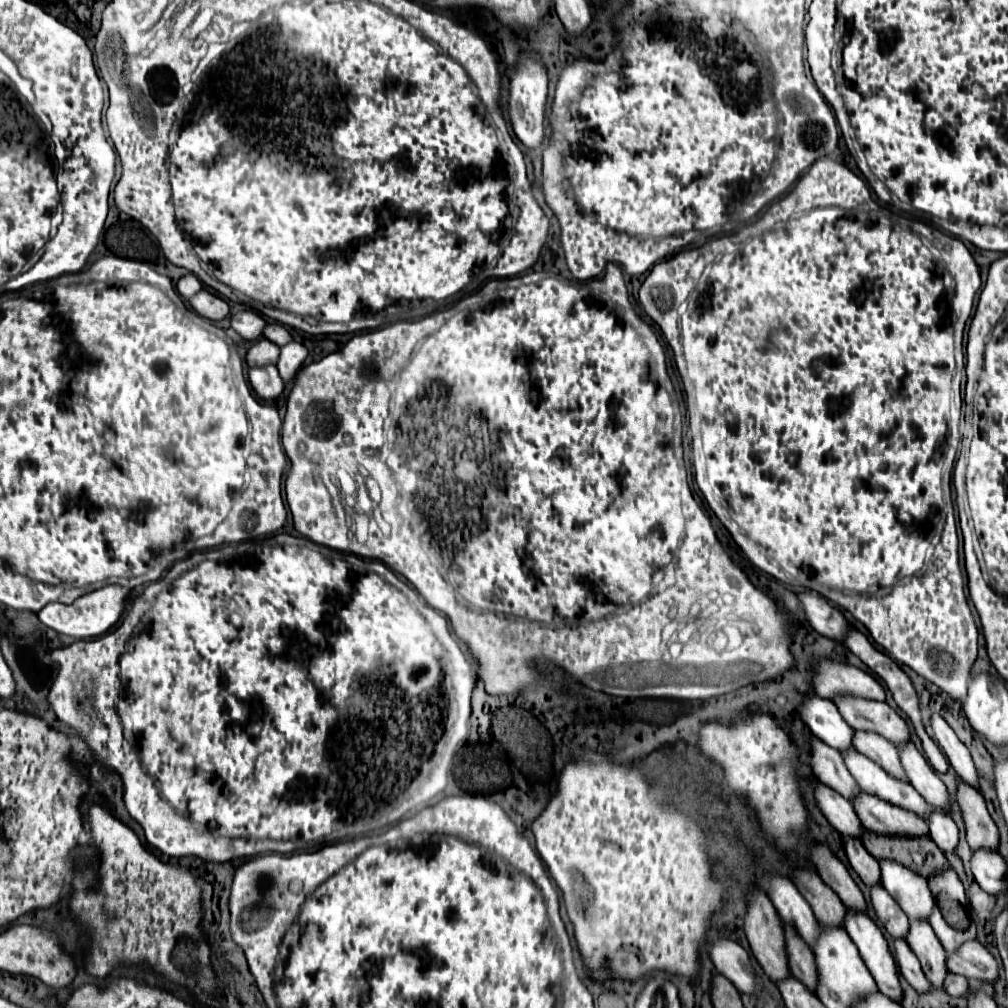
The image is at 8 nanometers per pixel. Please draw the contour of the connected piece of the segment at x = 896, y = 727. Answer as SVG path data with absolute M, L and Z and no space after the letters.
M837 697L835 705L843 719L855 731L881 733L881 737L889 739L895 747L901 747L905 745L905 741L911 741L907 721L899 717L897 711L891 709L887 703L865 701L855 697Z

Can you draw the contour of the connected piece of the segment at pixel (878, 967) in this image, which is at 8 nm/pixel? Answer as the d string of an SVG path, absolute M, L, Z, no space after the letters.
M847 911L845 931L849 933L851 941L857 945L879 991L885 993L885 997L889 997L891 1001L901 1003L901 985L899 985L897 965L881 929L865 913Z

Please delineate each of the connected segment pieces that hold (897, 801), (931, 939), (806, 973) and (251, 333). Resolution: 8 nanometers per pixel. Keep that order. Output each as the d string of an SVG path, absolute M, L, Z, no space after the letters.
M857 749L845 751L843 759L845 759L849 773L859 783L861 791L873 793L875 797L885 797L885 801L893 801L893 805L901 805L901 809L911 809L911 813L917 813L921 815L921 819L929 821L931 807L913 789L913 785L893 779Z
M913 921L907 935L907 943L919 957L923 973L927 975L931 985L935 989L941 989L941 985L945 983L945 973L949 973L949 969L945 967L947 951L939 943L931 925L925 921Z
M785 925L785 937L787 937L787 955L789 955L789 967L793 977L803 981L811 993L815 993L813 985L817 985L817 967L813 951L805 945L805 941L797 935L793 927Z
M241 311L237 315L231 315L231 327L247 341L257 341L265 329L267 321L257 315L255 311Z

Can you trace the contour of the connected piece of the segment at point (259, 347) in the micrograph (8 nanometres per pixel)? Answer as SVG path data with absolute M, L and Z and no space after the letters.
M265 337L259 339L247 353L247 365L275 365L277 357L279 357L279 347L273 345L271 341L267 341Z

